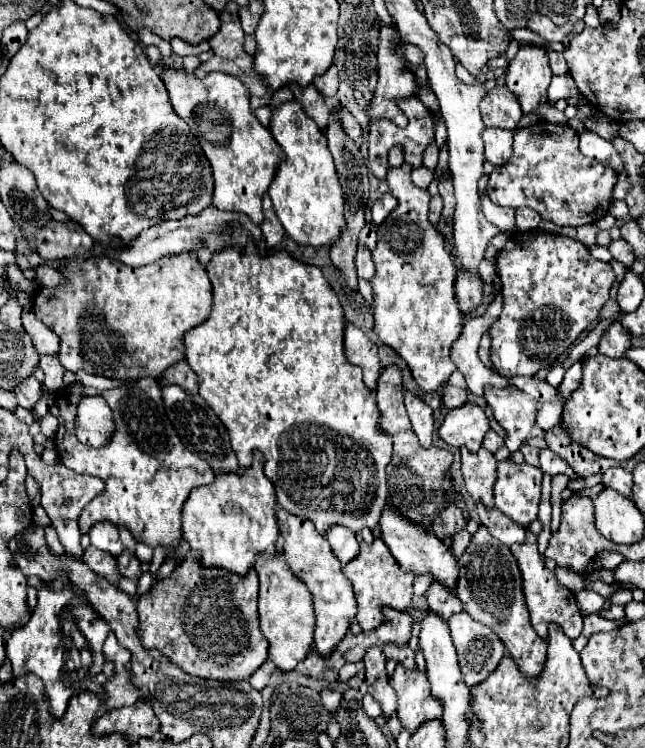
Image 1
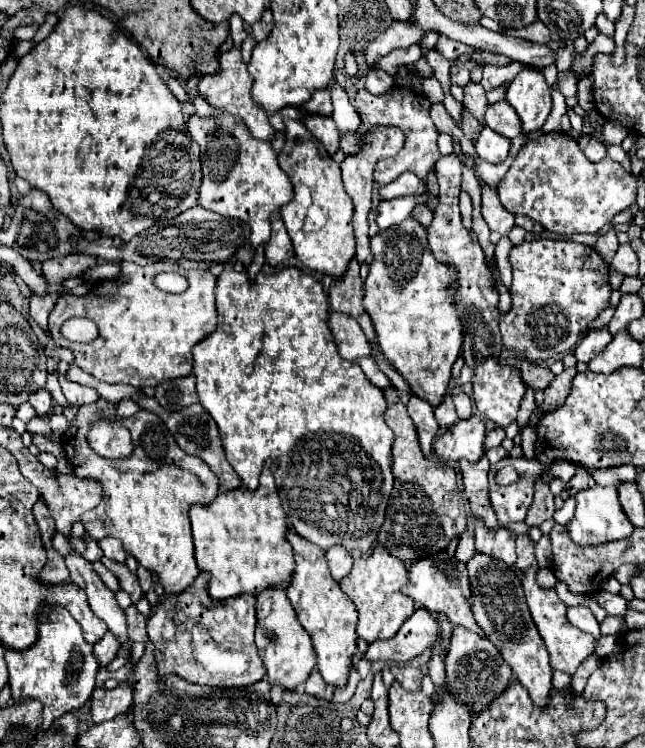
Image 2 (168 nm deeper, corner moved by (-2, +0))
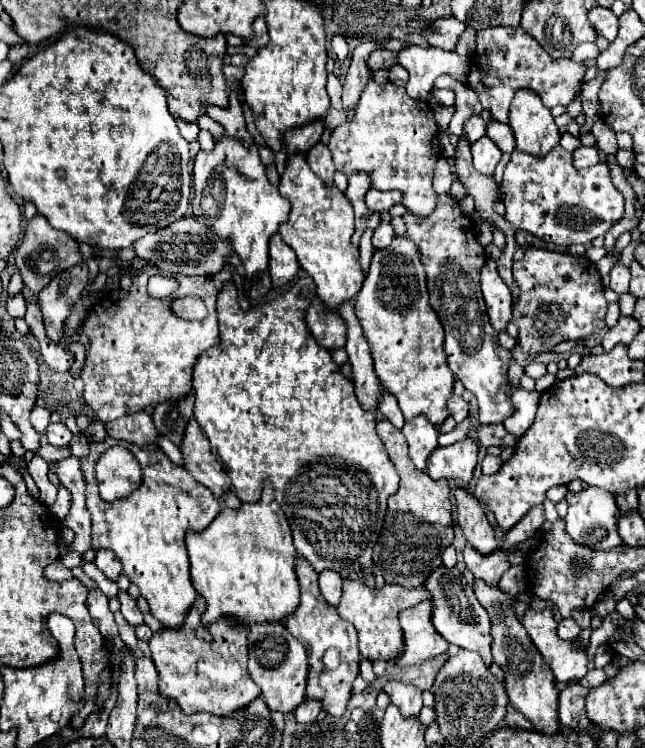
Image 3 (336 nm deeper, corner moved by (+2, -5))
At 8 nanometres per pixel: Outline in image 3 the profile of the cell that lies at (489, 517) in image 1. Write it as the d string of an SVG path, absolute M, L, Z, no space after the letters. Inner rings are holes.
M471 543L465 545L463 559L465 559L465 565L471 569L471 573L483 579L487 585L497 585L501 575L511 567L503 549L497 549L489 555L481 555L479 551L475 551L475 547L471 547Z

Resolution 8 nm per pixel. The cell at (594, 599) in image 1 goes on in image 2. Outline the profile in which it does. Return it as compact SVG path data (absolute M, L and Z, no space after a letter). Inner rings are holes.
M575 606L575 608L569 608L567 610L567 620L577 626L579 630L583 632L589 632L593 634L595 638L599 638L599 622L595 620L595 616L591 614L591 610L587 606Z

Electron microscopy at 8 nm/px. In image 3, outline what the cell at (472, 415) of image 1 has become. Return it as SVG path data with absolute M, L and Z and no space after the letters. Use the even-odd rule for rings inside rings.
M465 437L453 445L437 447L427 459L427 473L431 479L459 479L469 483L477 465L477 443Z

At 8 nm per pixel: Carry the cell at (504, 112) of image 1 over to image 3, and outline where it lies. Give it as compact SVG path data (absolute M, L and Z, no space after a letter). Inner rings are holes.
M491 119L487 123L487 135L503 153L511 153L515 149L515 137L513 137L513 131L507 123Z

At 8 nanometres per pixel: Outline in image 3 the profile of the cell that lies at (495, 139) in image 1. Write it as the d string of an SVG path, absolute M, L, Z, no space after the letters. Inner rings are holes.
M483 135L471 145L471 153L473 153L475 169L483 175L493 175L495 165L501 161L503 155L503 151L499 151L499 147L495 147L495 143L491 143L487 135Z

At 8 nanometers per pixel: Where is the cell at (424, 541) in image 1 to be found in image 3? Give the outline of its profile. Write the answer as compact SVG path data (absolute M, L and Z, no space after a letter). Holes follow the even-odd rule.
M437 567L425 581L423 585L429 593L431 593L431 603L433 603L433 613L431 613L431 623L433 627L439 631L439 635L443 635L451 645L457 647L465 647L471 651L477 651L483 661L487 663L487 667L491 667L491 671L497 675L497 679L503 681L503 671L499 665L493 663L491 659L491 635L489 635L489 615L487 611L479 605L473 589L469 587L469 583L465 581L463 573L457 567Z

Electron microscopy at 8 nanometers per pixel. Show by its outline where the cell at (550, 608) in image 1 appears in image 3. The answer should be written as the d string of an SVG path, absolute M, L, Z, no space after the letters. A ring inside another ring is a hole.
M527 609L521 623L525 625L529 637L533 639L543 659L549 663L559 683L581 679L587 673L585 649L579 649L579 643L575 639L565 641L557 635L557 621L551 609Z

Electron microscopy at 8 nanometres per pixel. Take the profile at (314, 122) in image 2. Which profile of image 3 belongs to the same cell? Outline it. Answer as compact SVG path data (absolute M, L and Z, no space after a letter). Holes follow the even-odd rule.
M321 141L317 145L313 145L309 151L307 151L307 161L309 161L309 167L315 171L315 175L323 181L333 181L333 173L335 173L335 165L333 165L333 157L331 157L331 151L327 145L323 145Z

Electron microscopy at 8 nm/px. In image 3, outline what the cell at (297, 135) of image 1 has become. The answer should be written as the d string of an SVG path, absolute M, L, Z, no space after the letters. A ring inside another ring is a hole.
M303 153L287 157L279 191L291 201L289 219L281 223L279 233L295 251L301 269L313 277L317 285L317 297L327 305L327 309L337 311L343 301L353 299L359 293L363 283L359 249L351 243L353 207L347 195L335 183L323 183L317 179Z

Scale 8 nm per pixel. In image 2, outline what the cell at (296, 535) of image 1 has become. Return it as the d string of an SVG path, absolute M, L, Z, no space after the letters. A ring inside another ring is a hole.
M289 532L287 540L291 542L295 556L295 572L287 588L287 596L299 622L309 632L311 640L315 640L319 674L327 684L343 688L347 684L349 670L353 666L353 656L357 652L357 634L355 634L357 610L353 602L341 592L339 584L331 578L325 552L319 546L303 540L295 532Z

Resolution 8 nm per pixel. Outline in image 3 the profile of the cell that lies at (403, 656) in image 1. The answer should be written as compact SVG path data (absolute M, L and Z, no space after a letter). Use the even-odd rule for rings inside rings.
M387 681L383 691L403 711L403 715L407 715L407 717L419 715L421 707L423 707L423 699L421 699L421 689L419 687L407 685L407 683L401 683L401 681Z

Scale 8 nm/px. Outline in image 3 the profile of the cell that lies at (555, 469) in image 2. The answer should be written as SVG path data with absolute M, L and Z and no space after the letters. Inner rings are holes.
M587 487L579 493L569 491L565 495L565 499L569 503L569 513L565 517L565 529L575 543L591 547L591 549L613 549L613 547L619 547L623 543L619 539L619 533L617 533L619 507L615 503L613 493L607 493L607 491L597 489L597 487Z

